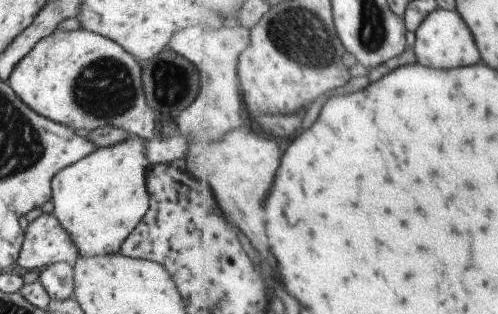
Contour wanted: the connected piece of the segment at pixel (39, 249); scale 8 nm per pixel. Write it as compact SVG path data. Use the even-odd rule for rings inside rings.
M53 212L42 213L31 221L24 231L18 266L27 271L41 270L60 261L74 266L80 254L70 234L64 230L64 226L60 226Z

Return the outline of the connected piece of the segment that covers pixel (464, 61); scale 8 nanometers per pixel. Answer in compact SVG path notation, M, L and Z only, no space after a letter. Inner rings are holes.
M438 8L430 14L416 33L414 48L416 54L418 54L419 62L422 62L424 66L432 66L432 68L440 70L470 67L482 62L482 52L476 44L472 28L464 20L464 16L460 14L458 9L445 10L444 8Z

